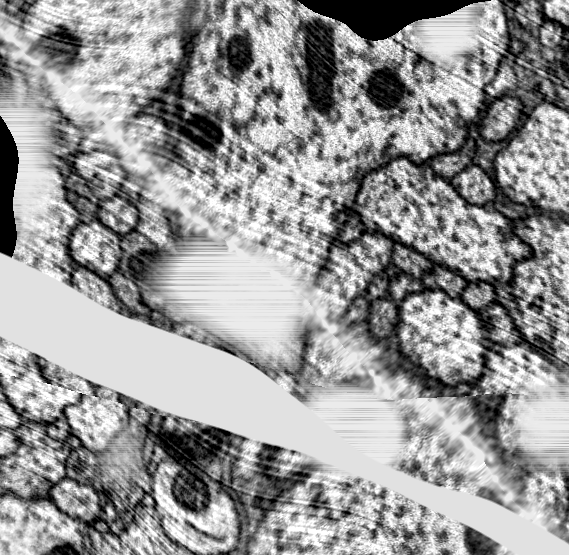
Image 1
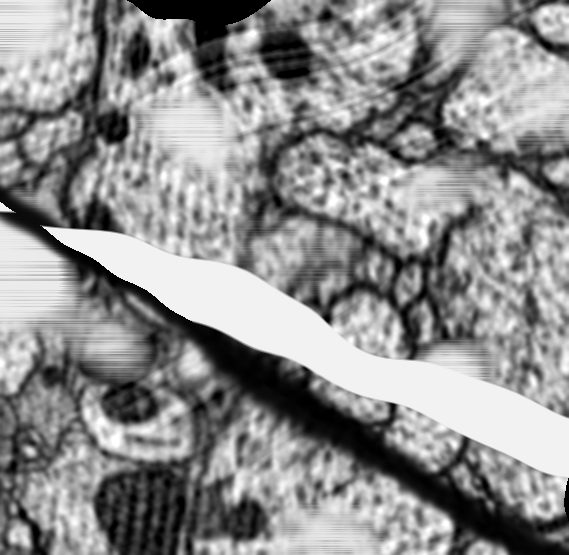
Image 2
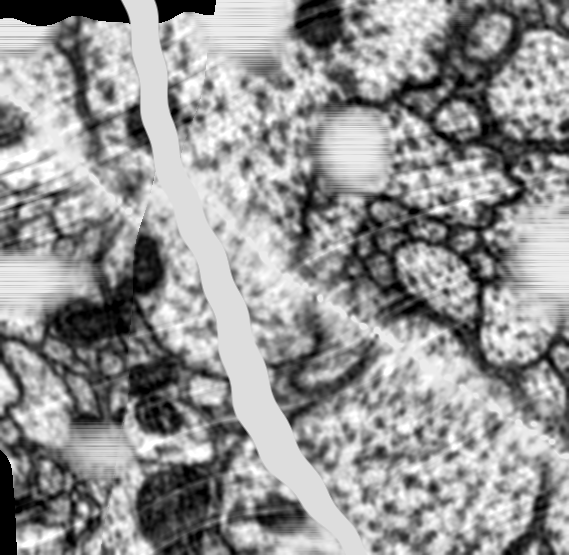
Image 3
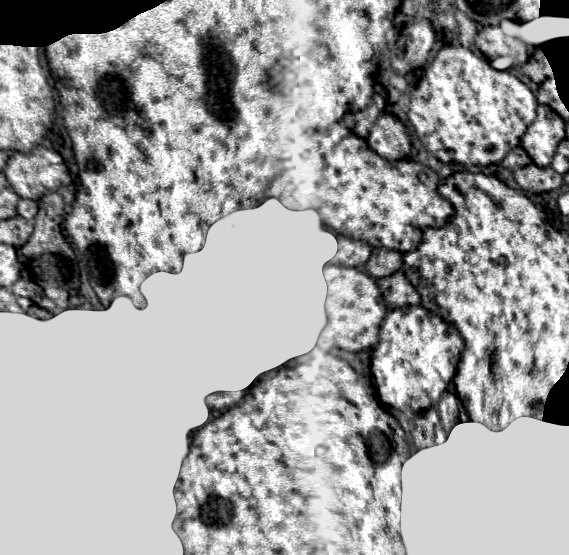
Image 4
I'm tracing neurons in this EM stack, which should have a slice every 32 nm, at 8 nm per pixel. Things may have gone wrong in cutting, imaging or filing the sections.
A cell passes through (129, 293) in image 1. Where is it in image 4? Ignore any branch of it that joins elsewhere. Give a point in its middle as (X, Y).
(23, 288)

